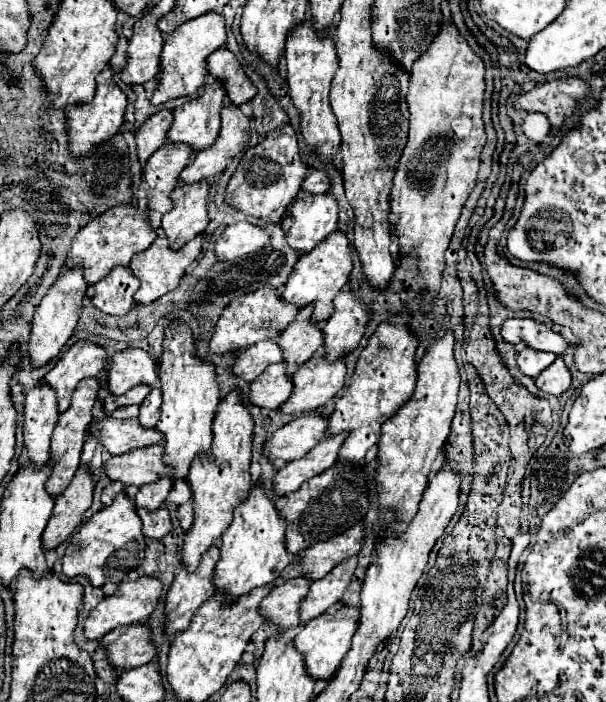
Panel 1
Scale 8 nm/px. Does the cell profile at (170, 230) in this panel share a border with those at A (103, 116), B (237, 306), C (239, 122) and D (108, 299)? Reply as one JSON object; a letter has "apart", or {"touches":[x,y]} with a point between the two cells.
{"A":"apart","B":"apart","C":{"touches":[193,182]},"D":"apart"}

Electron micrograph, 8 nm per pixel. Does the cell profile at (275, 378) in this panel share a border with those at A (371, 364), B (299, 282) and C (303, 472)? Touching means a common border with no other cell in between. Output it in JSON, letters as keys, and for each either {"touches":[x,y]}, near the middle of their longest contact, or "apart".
{"A":"apart","B":"apart","C":"apart"}

